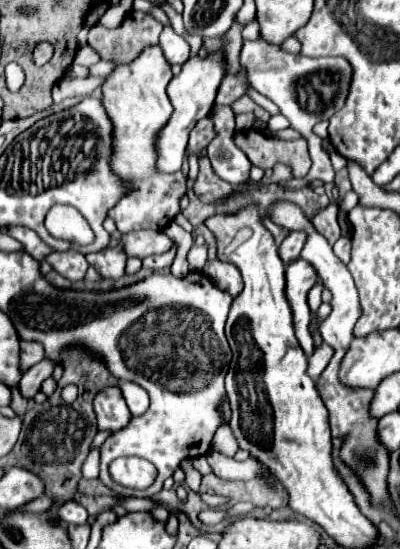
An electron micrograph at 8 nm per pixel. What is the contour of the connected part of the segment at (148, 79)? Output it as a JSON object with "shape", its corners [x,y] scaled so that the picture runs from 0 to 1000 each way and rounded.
{"shape":[[[370,84],[330,113],[290,117],[280,135],[270,135],[255,153],[255,186],[290,237],[290,277],[280,281],[280,306],[310,332],[325,332],[330,342],[340,342],[275,383],[275,397],[285,397],[300,423],[350,415],[405,419],[425,401],[435,401],[440,390],[450,390],[450,364],[465,353],[460,317],[400,317],[385,299],[385,248],[430,208],[430,189],[415,175],[415,157],[430,138],[425,113],[410,106],[400,84]]]}

